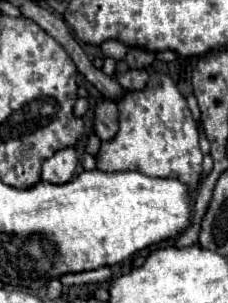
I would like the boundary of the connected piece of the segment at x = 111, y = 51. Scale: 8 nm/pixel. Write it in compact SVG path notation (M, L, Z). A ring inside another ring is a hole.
M103 41L101 43L101 51L103 51L103 55L113 57L115 61L119 61L119 59L125 59L127 47L121 41Z

